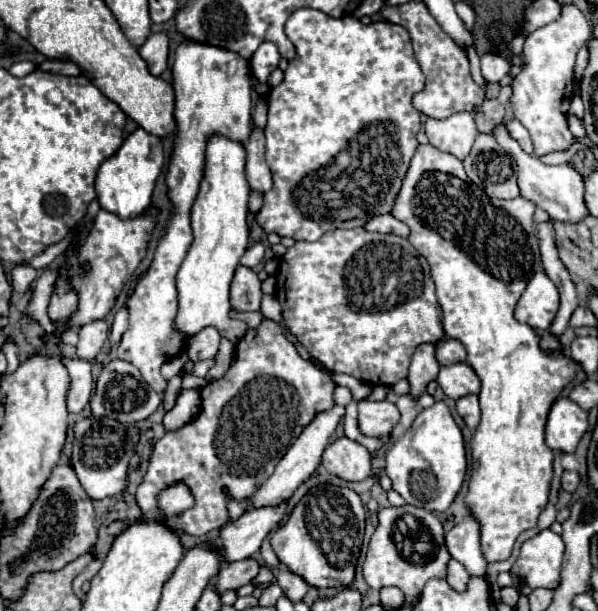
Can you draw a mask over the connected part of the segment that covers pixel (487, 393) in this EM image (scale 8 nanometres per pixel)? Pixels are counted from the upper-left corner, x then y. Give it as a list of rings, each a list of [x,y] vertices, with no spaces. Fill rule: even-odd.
[[[431,144],[417,146],[403,178],[399,198],[395,198],[391,210],[397,220],[409,226],[409,242],[431,266],[431,278],[443,310],[445,334],[457,338],[465,346],[467,364],[481,380],[481,422],[471,440],[473,464],[467,508],[481,524],[481,548],[487,562],[507,560],[517,536],[535,528],[541,510],[547,506],[553,478],[553,450],[545,444],[545,422],[553,402],[575,378],[579,368],[579,364],[563,352],[547,354],[539,344],[541,334],[535,328],[517,322],[513,316],[515,304],[535,272],[533,268],[541,268],[535,210],[535,202],[523,196],[513,200],[487,198],[487,194],[465,176],[459,158],[441,152]]]

